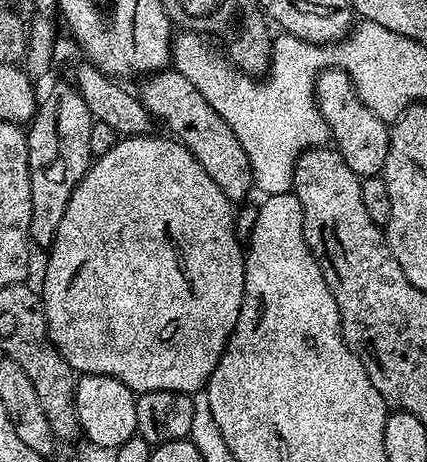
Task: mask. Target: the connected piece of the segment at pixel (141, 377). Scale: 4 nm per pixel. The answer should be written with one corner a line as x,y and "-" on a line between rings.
121,137
114,148
99,155
89,166
86,176
82,176
78,188
74,188
74,196
70,196
70,204
66,204
66,216
62,216
62,224
58,224
58,232
47,251
49,254
48,263
44,266
42,301
49,338
77,375
110,376
115,381
126,384
129,391
140,394
151,390
173,390
193,395
207,387
208,377
214,372
234,332
234,324
238,324
238,312
242,308
244,295
244,250
236,238
233,203
228,201
222,188
218,188
218,184
214,184
214,180
206,176
206,168
202,168
202,164
198,164
191,152
175,138
156,137

